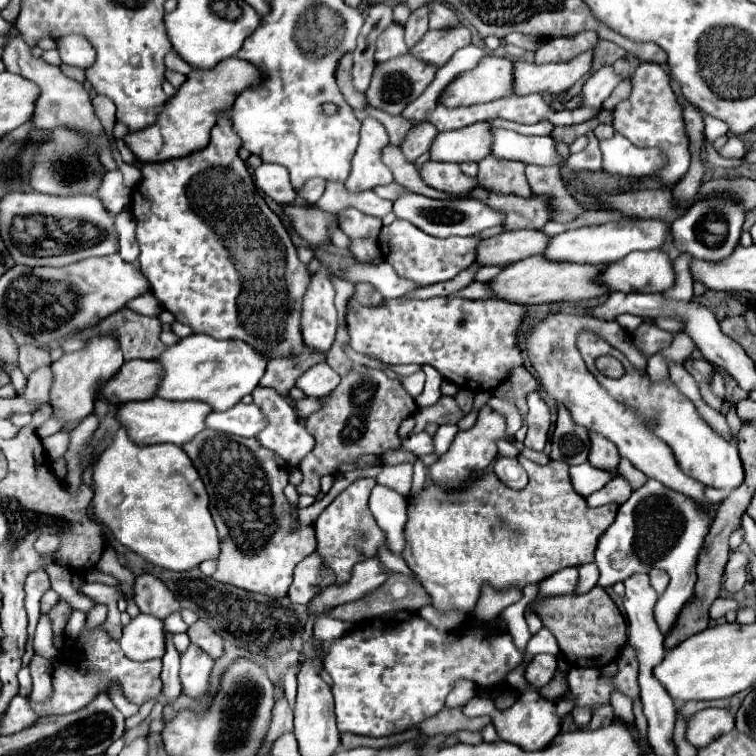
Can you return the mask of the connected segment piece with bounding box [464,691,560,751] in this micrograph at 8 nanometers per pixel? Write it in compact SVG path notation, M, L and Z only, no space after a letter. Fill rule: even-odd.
M528 691L522 693L520 699L506 711L498 711L494 707L494 703L490 699L484 697L474 697L470 703L466 703L464 707L464 715L466 717L478 717L478 715L490 715L492 717L492 725L498 731L498 737L502 741L514 743L524 751L536 751L536 749L544 749L548 747L548 743L558 735L560 731L560 717L556 717L554 713L554 703L544 699L542 695L538 695L538 691Z

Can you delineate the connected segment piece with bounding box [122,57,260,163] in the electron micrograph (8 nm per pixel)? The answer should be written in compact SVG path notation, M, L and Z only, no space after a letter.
M236 57L224 59L220 61L220 65L206 71L192 69L188 73L188 79L178 87L176 95L164 103L164 107L156 117L156 123L138 131L130 131L128 135L124 135L122 141L142 163L156 163L174 157L184 157L194 149L202 149L208 145L210 129L216 123L216 115L224 109L230 109L238 93L250 85L256 85L258 81L260 81L260 71L254 65L240 61Z

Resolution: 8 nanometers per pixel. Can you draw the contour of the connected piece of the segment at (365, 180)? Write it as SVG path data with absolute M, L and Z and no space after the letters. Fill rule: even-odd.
M376 119L362 121L360 145L352 161L352 175L346 179L346 189L350 193L392 183L392 173L380 159L382 149L388 143L388 133Z

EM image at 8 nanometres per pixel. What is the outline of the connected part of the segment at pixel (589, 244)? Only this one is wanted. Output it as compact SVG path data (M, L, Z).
M638 219L638 221L618 221L596 227L582 227L564 231L550 239L542 257L548 261L574 261L580 265L606 265L608 261L618 261L632 251L660 249L668 237L668 225L658 219Z

